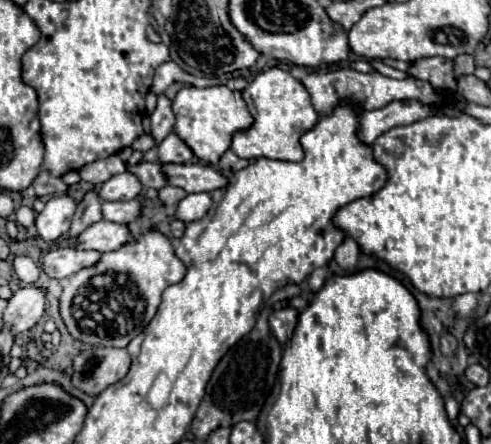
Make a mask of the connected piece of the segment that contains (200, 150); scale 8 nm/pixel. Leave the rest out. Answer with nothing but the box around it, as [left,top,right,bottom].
[173,85,253,165]

